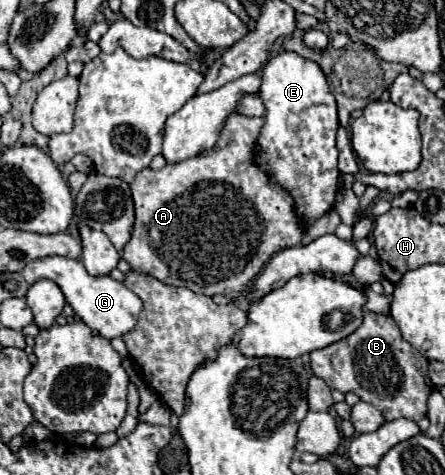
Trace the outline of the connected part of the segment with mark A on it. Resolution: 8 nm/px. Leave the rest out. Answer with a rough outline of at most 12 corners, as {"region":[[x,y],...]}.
{"region":[[263,118],[131,182],[131,270],[237,298],[301,244]]}

